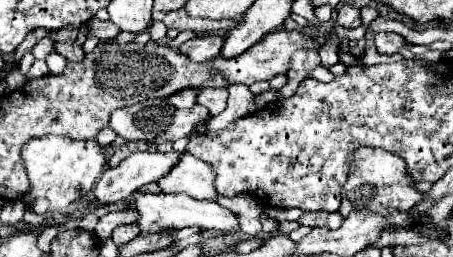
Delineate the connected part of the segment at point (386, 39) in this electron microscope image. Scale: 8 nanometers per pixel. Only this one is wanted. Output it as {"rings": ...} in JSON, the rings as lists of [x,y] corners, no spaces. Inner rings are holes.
{"rings":[[[376,33],[374,45],[376,45],[376,49],[378,49],[380,53],[384,53],[384,55],[394,55],[394,53],[398,53],[400,49],[406,49],[410,43],[408,43],[402,35],[398,35],[398,33]]]}

